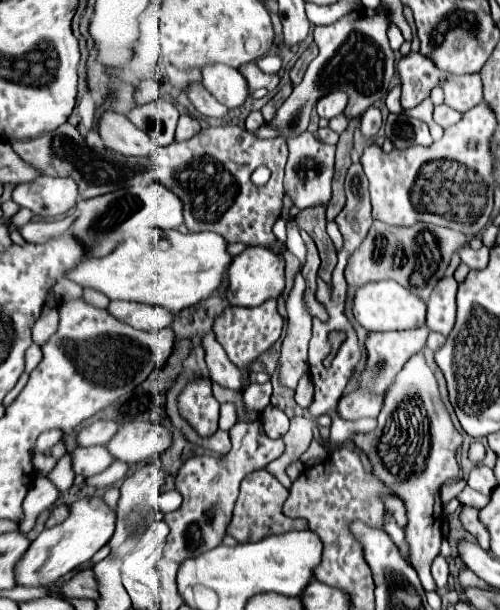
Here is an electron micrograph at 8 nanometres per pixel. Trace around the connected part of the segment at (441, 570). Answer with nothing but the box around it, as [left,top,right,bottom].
[431,555,449,589]

